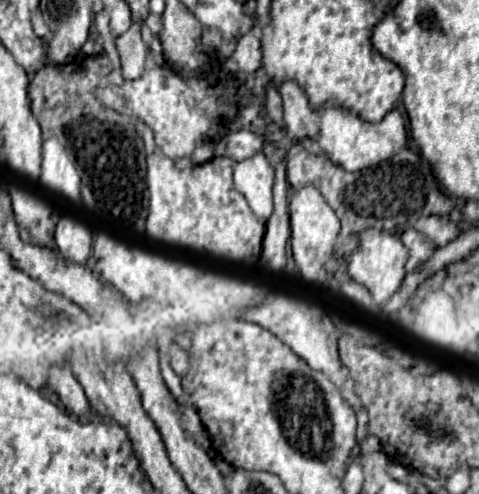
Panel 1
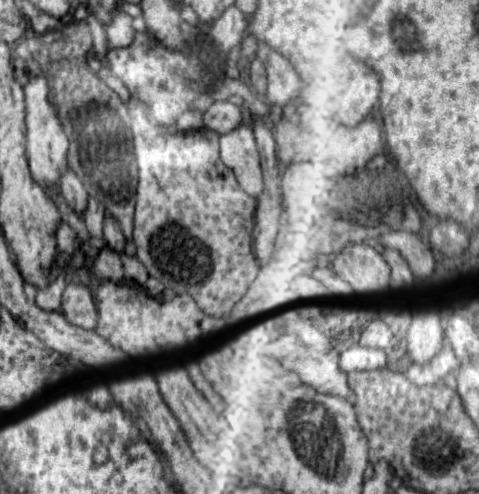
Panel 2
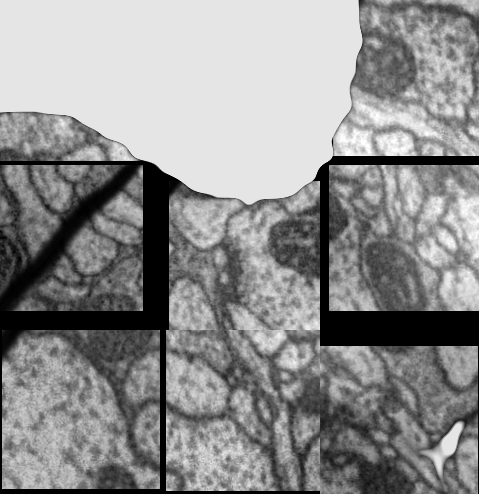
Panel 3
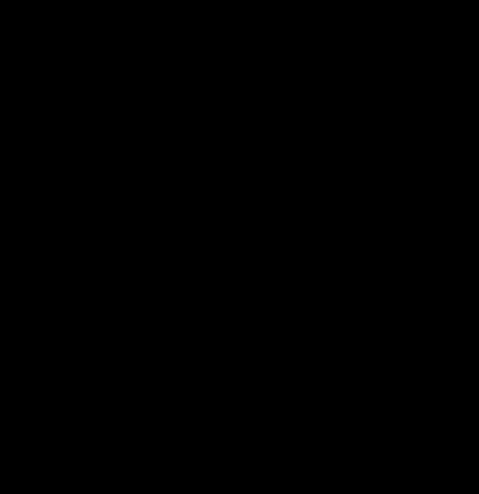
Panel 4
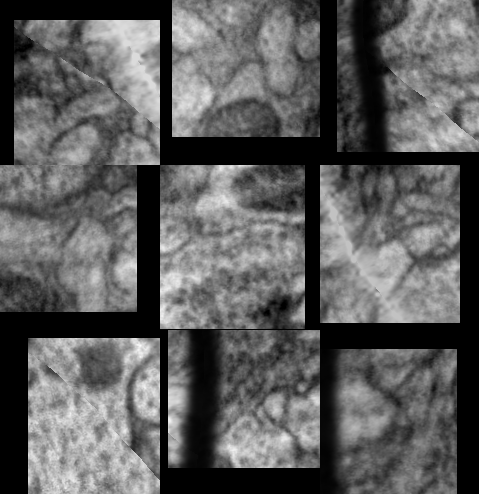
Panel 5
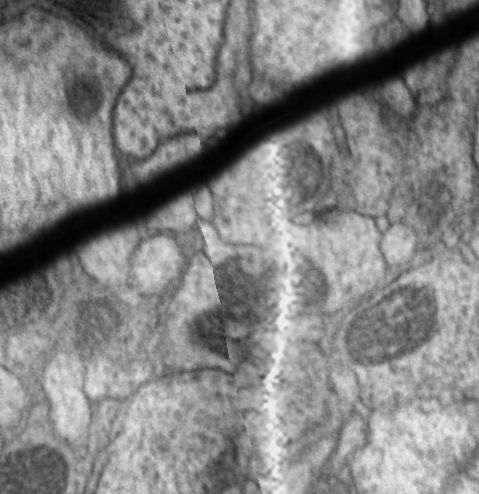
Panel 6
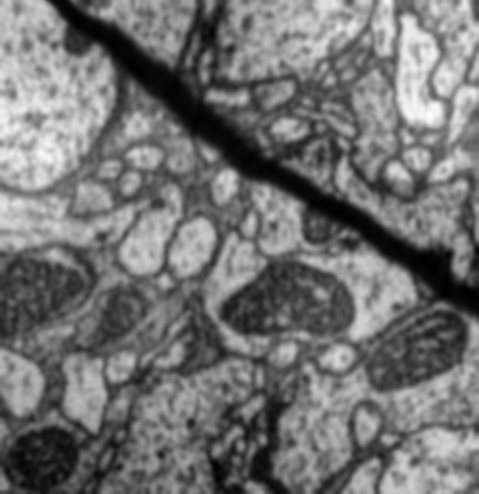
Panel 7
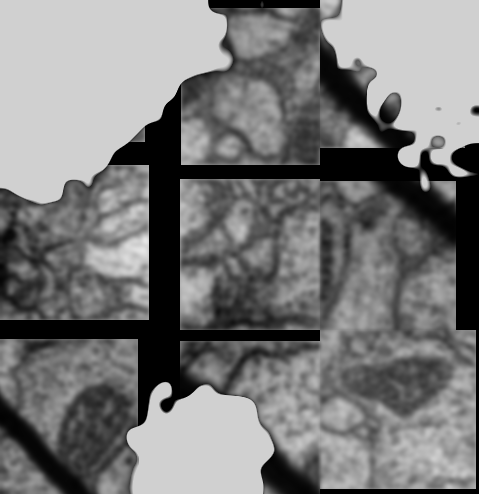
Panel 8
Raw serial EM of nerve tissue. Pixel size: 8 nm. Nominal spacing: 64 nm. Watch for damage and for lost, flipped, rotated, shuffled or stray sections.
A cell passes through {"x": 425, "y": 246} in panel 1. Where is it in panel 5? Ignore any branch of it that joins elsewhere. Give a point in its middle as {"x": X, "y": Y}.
{"x": 127, "y": 222}

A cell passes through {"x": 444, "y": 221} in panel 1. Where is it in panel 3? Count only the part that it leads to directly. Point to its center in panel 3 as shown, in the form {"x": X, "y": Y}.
{"x": 55, "y": 291}

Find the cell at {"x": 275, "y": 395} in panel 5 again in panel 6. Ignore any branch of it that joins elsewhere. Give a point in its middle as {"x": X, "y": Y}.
{"x": 478, "y": 244}

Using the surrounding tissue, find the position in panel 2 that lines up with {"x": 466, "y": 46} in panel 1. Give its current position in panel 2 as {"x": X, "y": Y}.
{"x": 440, "y": 53}

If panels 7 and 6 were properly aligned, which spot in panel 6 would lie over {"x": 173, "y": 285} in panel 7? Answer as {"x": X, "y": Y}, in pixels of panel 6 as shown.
{"x": 144, "y": 301}

